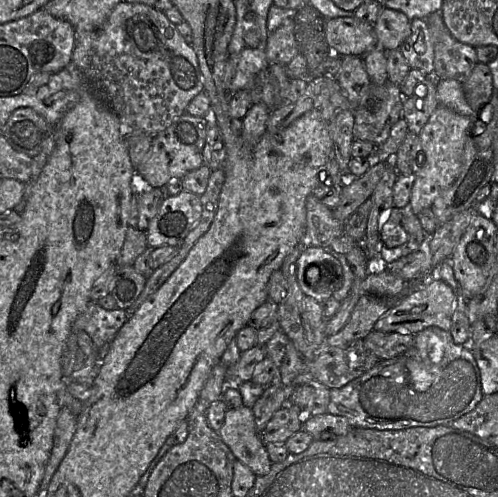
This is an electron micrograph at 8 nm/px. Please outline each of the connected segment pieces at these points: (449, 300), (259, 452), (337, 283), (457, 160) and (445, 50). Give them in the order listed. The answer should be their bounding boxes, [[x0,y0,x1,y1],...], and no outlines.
[[374,278,457,335],[218,406,272,476],[296,245,343,303],[408,106,471,215],[425,10,478,83]]

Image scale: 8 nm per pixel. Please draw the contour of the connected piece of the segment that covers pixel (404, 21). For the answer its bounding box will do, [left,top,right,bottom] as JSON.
[374,6,411,51]

